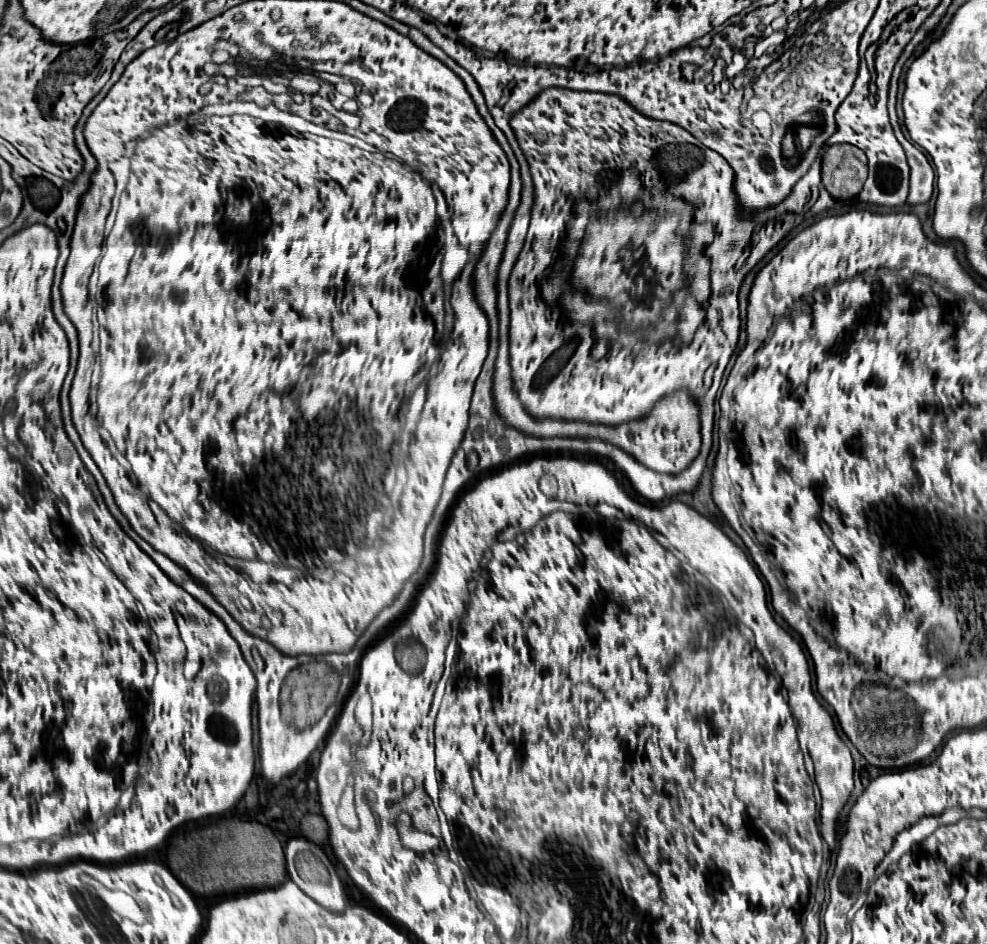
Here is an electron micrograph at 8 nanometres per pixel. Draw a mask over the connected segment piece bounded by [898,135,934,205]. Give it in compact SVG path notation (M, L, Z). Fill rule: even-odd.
M904 135L902 141L898 141L908 157L908 165L910 165L910 193L908 193L908 203L916 205L916 203L926 203L932 195L934 189L934 171L932 165L928 163L926 155L914 147Z

